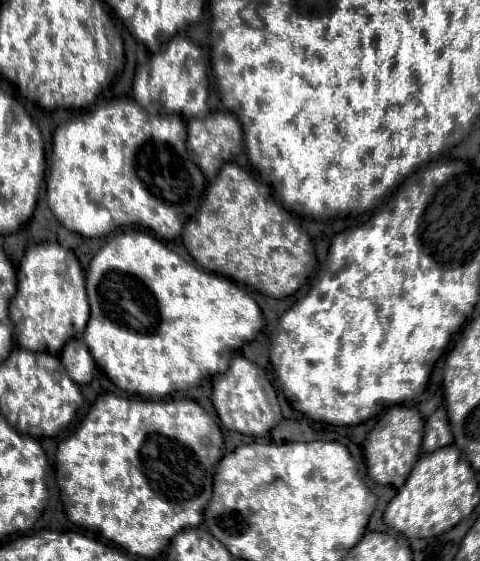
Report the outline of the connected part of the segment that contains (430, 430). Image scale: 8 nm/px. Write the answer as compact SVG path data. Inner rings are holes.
M444 407L436 409L428 419L426 419L426 431L424 431L424 451L436 451L440 447L446 447L452 443L452 431L448 423L448 415Z

